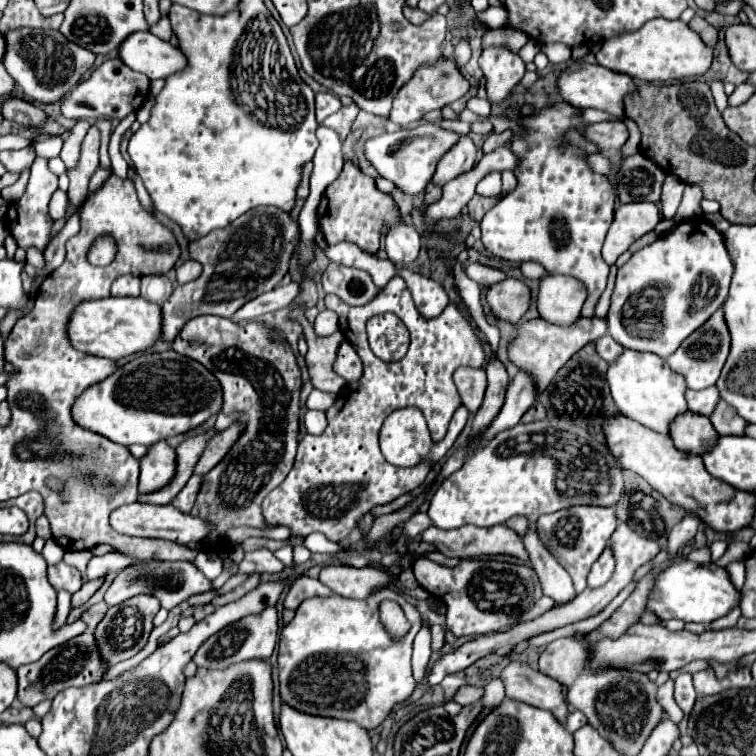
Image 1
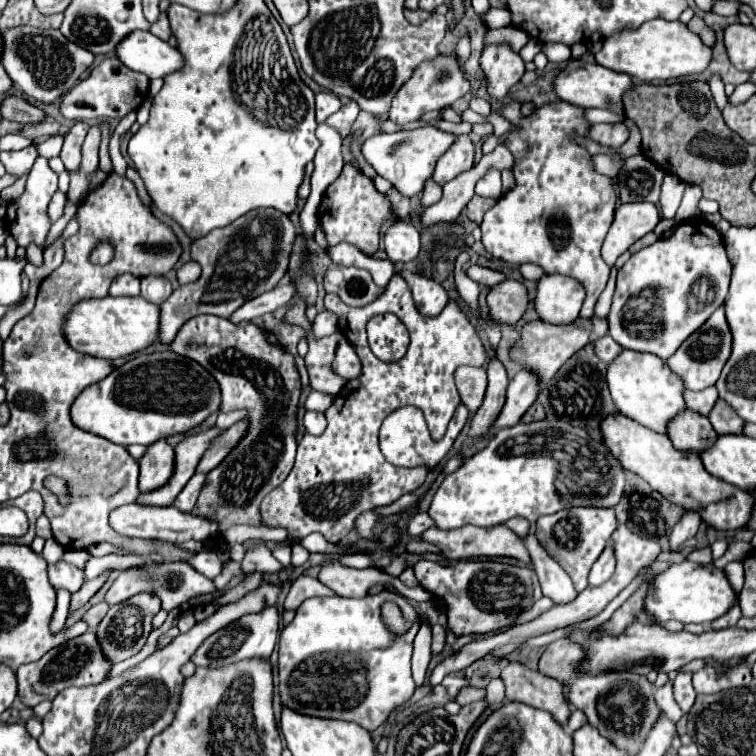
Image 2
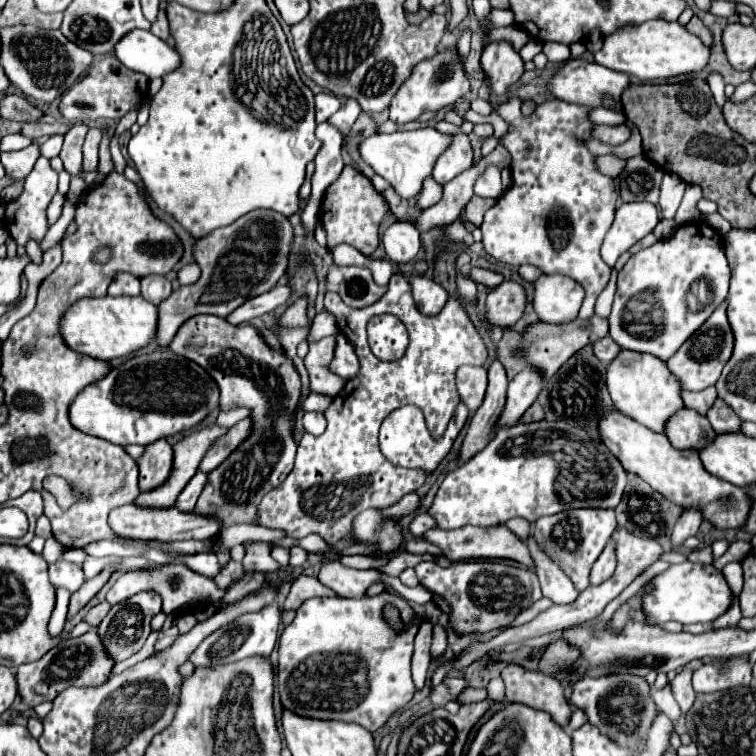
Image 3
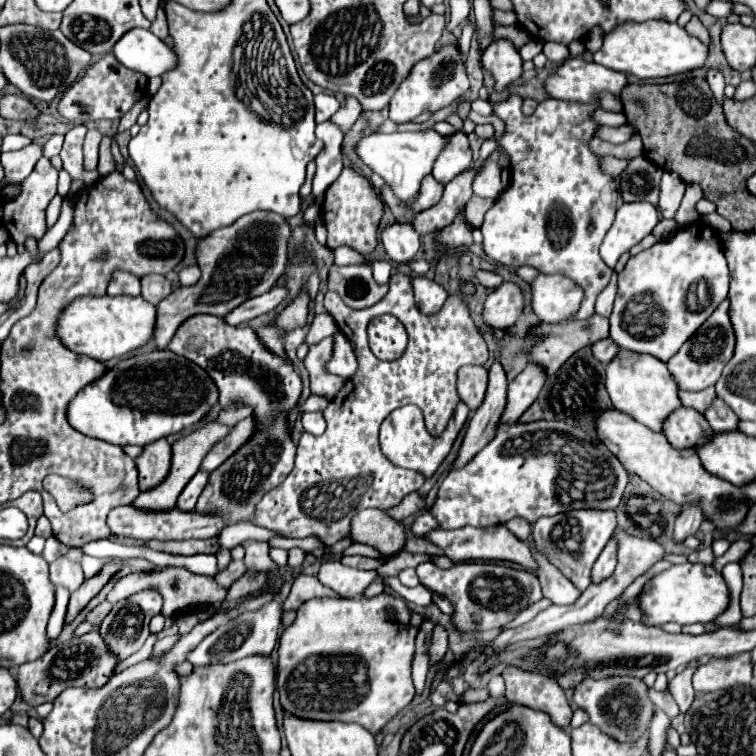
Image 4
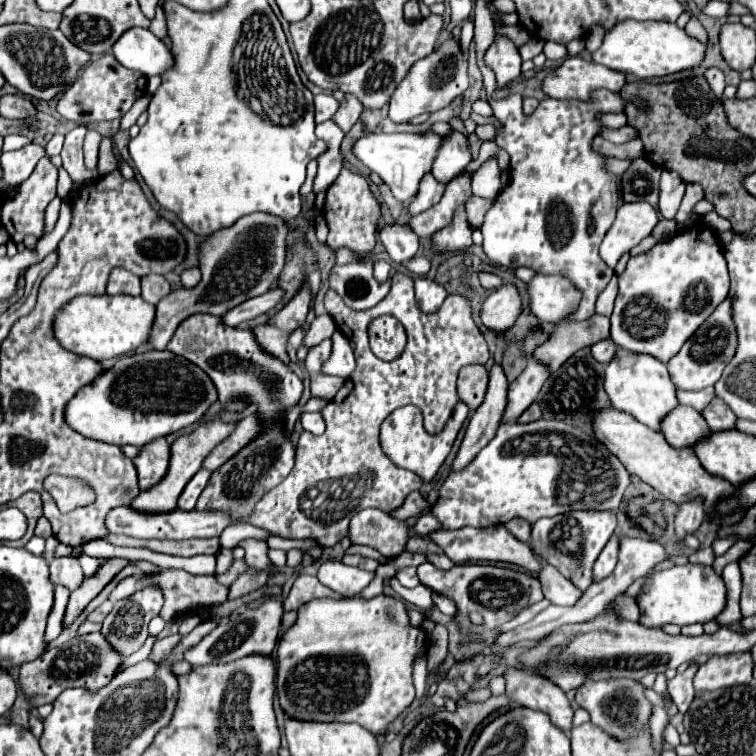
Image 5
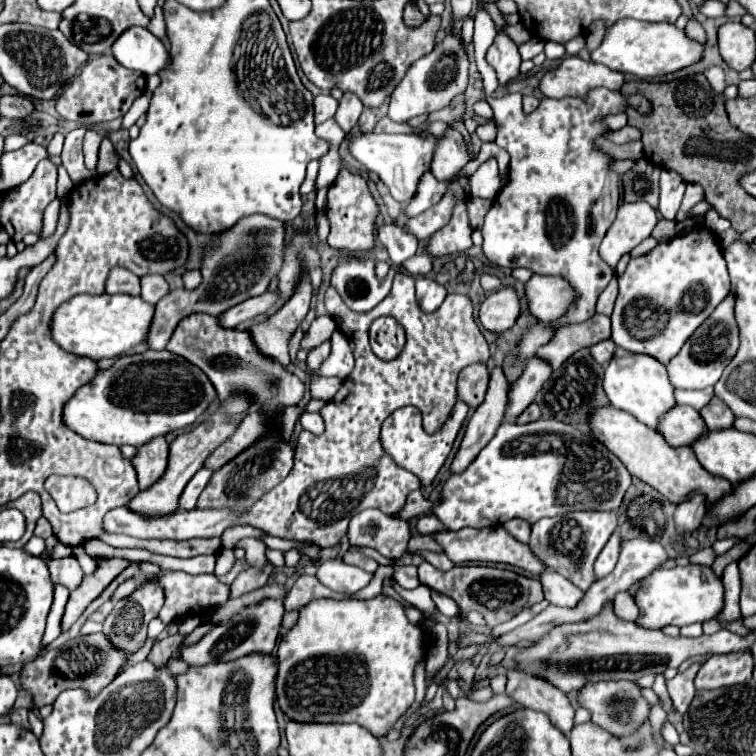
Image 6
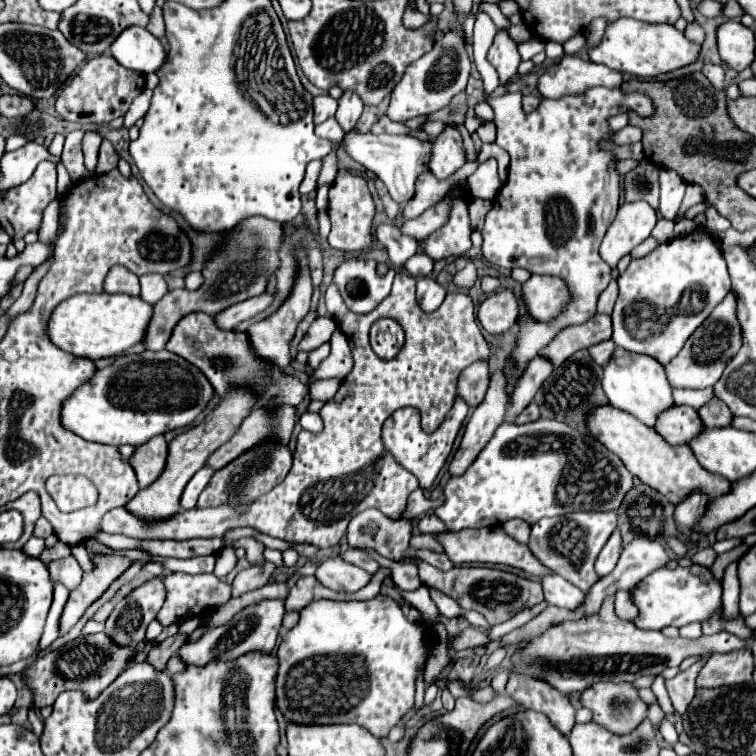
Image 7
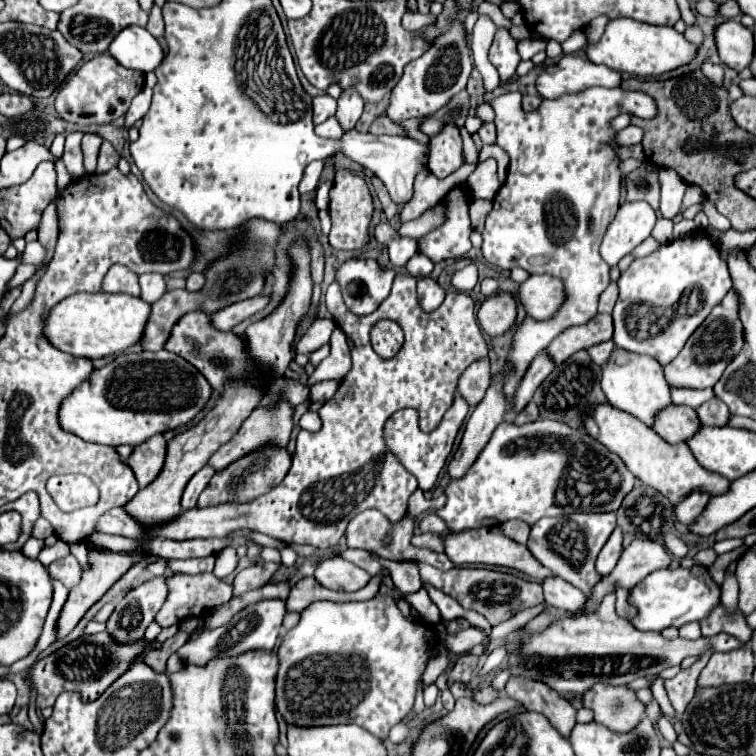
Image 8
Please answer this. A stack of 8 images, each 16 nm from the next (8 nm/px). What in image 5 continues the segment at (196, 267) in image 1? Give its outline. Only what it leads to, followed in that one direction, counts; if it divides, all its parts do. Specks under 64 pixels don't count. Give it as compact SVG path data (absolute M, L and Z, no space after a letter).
M198 268L184 270L180 278L182 278L182 284L184 284L186 288L192 288L192 286L196 286L196 284L200 282L200 270L198 270Z

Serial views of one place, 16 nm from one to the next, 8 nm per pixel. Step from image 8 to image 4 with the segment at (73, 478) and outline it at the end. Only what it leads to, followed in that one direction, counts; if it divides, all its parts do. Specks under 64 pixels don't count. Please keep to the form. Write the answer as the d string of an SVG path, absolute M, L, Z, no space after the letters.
M48 476L44 480L44 488L54 496L56 504L60 506L62 512L72 510L78 504L86 504L92 500L92 492L84 490L80 482L62 478L62 476Z

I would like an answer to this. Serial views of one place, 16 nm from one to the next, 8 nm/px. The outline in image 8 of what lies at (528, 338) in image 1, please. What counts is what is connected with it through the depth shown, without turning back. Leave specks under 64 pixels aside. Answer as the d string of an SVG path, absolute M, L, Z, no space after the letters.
M596 314L594 320L590 320L588 324L572 326L556 336L546 352L554 358L556 364L560 364L578 350L586 350L600 342L612 340L612 332L612 314Z

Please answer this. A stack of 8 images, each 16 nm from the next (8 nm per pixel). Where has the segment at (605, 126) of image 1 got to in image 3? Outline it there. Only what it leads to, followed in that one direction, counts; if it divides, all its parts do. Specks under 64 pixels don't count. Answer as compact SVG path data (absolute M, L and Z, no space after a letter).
M626 124L622 126L596 126L592 132L592 138L600 138L608 144L624 144L630 138L630 128Z

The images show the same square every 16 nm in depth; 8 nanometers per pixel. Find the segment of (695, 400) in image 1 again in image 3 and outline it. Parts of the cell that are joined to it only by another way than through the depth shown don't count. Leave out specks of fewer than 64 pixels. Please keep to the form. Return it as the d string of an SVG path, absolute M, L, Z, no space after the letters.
M714 386L712 388L704 388L700 392L688 392L688 390L684 390L684 392L680 392L680 396L682 396L684 406L688 406L688 408L700 412L700 414L704 414L712 406L712 400L718 398Z

